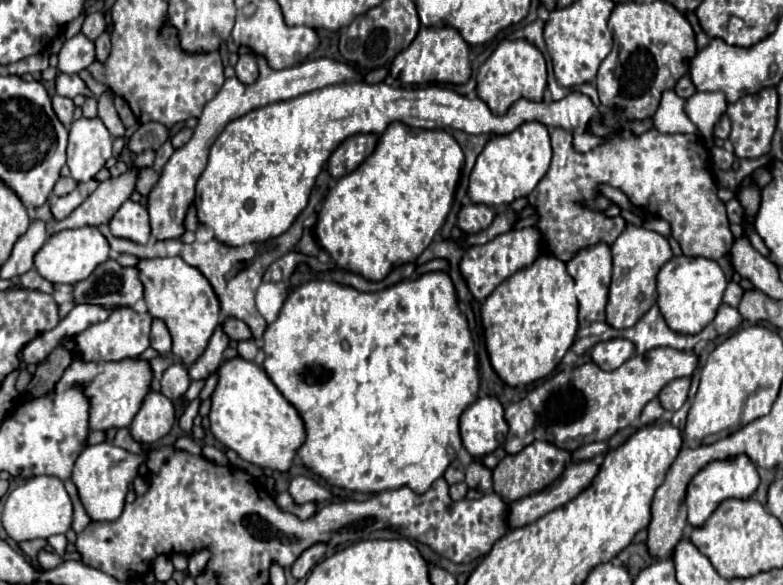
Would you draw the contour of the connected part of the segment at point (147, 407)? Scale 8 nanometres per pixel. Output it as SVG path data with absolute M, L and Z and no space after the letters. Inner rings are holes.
M148 392L128 430L136 442L152 444L166 436L174 422L174 404L160 392Z

